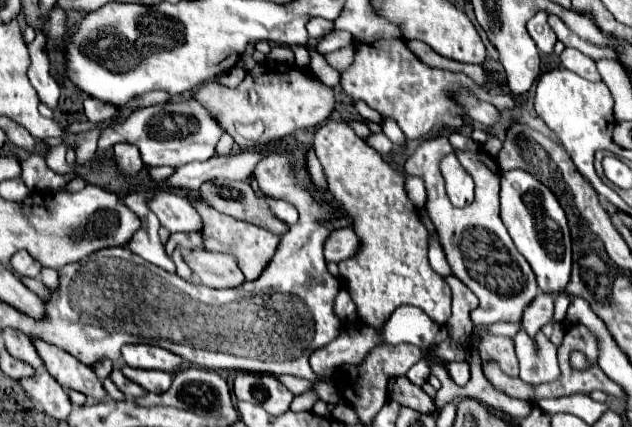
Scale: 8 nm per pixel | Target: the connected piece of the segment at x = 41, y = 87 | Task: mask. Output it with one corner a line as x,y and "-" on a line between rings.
38,29
36,39
28,45
28,53
30,53
28,79
34,85
34,89
38,91
40,101
44,101
50,109
54,109
58,103
58,97
60,97
60,87
50,73
46,45
48,45
48,37
44,37
44,31
40,33
40,29

